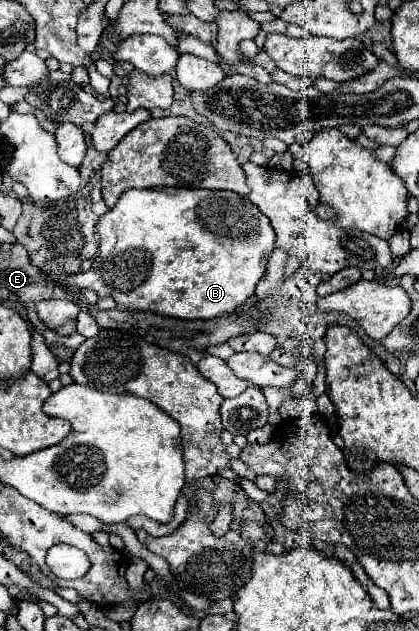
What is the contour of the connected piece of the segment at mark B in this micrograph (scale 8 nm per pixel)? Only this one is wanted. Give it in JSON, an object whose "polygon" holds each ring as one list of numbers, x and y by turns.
{"polygon":[[148,188,148,190,126,190,120,200,116,202,116,206,112,210,108,210,98,226,96,232,100,236,100,250,98,256,94,258,94,264,88,272,76,274,74,278,66,278,62,284,70,286,70,290,84,290,84,288,92,288,100,298,104,294,112,296,118,302,118,308,124,306,128,310,152,310,156,314,164,314,164,316,172,316,172,318,182,318,182,320,208,320,208,318,218,318,222,314,234,312,238,310,256,290,258,280,264,276,266,272,266,262,270,252,274,250,274,228,270,226,270,220,248,200,248,196,240,196,234,192,224,192,224,190,200,190,200,188]]}

